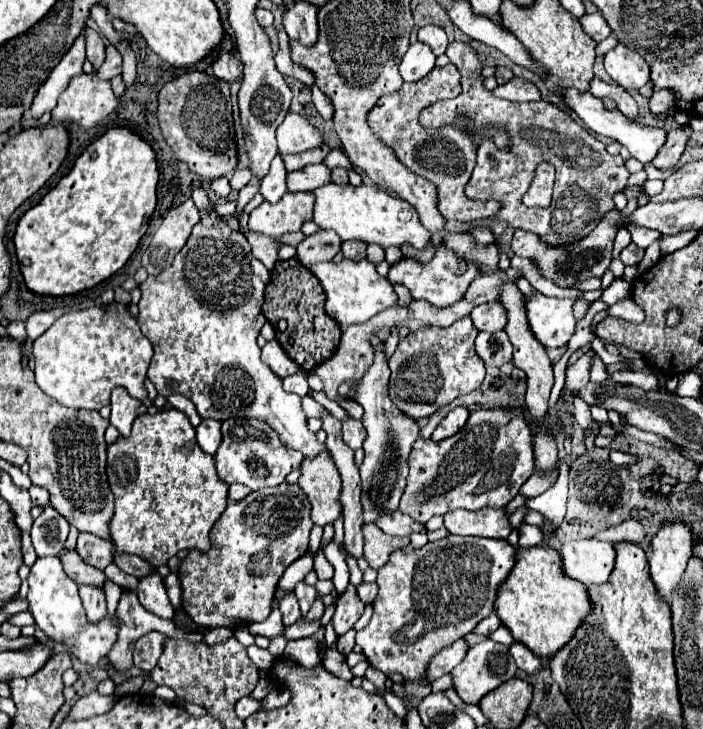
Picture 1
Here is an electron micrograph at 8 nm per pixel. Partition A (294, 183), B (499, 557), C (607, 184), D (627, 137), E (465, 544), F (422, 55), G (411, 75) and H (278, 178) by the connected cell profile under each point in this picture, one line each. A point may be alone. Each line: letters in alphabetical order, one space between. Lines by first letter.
A
B E
C
D
F G
H

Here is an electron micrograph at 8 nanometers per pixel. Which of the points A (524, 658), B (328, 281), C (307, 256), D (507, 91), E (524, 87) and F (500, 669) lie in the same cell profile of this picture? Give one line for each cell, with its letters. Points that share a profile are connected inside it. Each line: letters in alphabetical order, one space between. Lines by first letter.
A
B
C
D E
F

